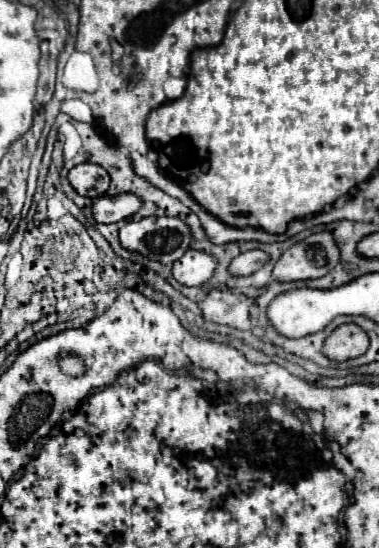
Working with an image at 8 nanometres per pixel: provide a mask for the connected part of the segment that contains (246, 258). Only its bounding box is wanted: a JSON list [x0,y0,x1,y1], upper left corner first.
[231,250,269,276]

